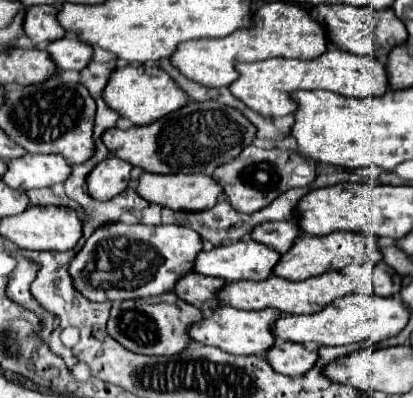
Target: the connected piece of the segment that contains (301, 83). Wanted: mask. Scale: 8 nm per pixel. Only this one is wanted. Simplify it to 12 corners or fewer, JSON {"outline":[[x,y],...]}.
{"outline":[[348,51],[240,63],[234,97],[264,117],[296,111],[292,93],[384,95],[386,65]]}

